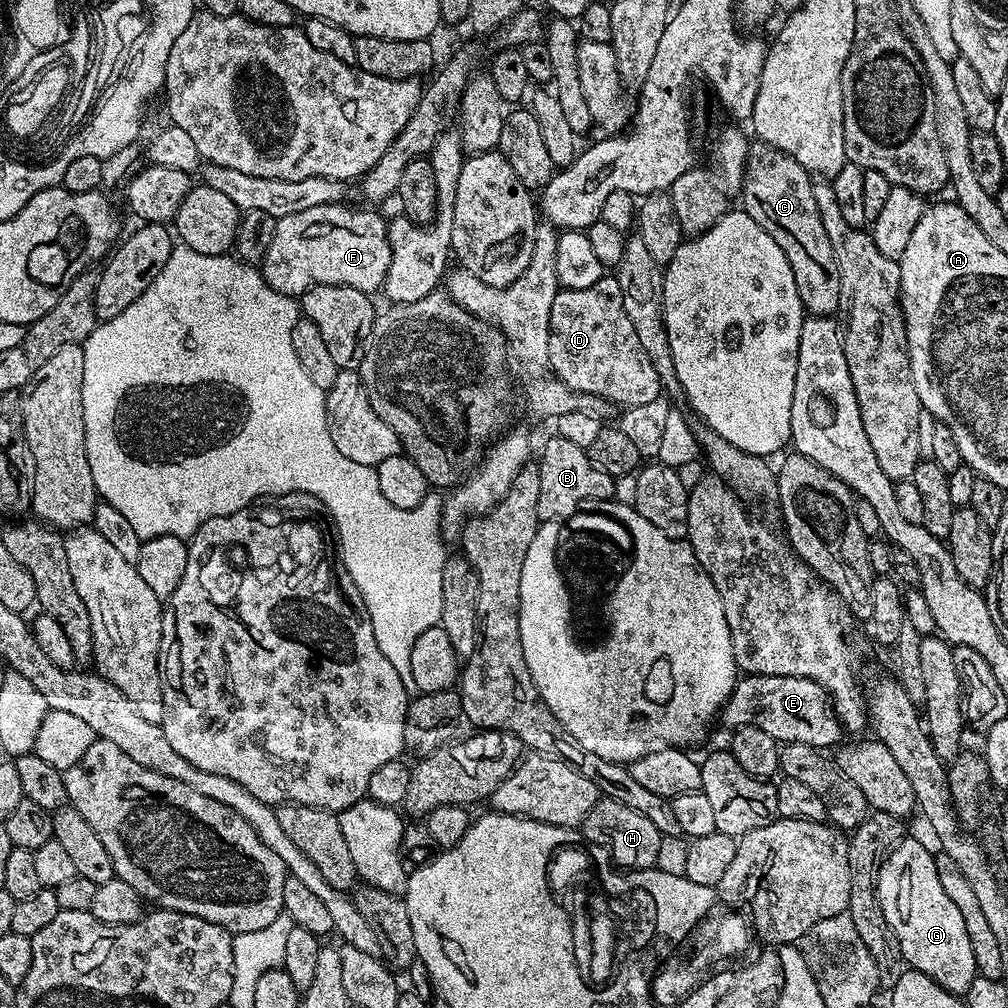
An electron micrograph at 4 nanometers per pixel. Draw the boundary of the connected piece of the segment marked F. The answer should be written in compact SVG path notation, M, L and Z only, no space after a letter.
M347 203L313 206L311 210L301 210L298 214L286 214L279 217L276 229L268 243L268 249L259 265L264 281L278 294L286 294L293 298L304 295L306 290L314 286L354 286L354 290L362 290L376 294L383 289L384 279L390 270L390 242L388 241L389 221L379 216L379 211L359 212L356 208L347 208Z

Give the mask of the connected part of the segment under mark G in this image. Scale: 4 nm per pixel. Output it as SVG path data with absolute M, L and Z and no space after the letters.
M905 838L900 843L892 847L888 857L884 860L884 865L880 868L880 873L876 879L876 897L882 906L882 914L886 918L886 922L890 922L890 930L894 930L894 934L898 938L898 946L902 950L902 958L905 965L913 972L921 972L926 974L926 978L934 978L934 982L938 982L938 986L942 986L942 990L946 990L950 994L963 997L970 990L970 982L974 982L977 976L977 970L974 966L974 950L970 946L970 934L966 934L966 922L962 922L962 913L958 910L958 906L954 906L954 902L950 902L950 897L946 895L946 890L942 890L942 882L938 882L938 870L936 869L936 858L933 849L928 849L920 840L911 840Z

